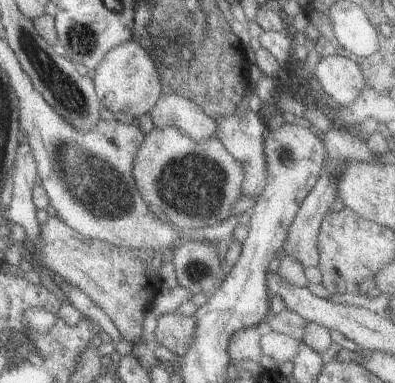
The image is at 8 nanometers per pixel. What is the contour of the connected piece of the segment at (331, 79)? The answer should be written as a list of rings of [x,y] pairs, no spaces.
[[[341,55],[322,57],[314,76],[335,106],[350,105],[366,88],[356,60]]]

